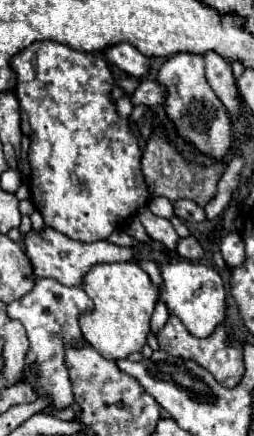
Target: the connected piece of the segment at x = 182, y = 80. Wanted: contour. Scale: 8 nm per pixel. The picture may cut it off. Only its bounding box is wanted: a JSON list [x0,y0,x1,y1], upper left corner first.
[158,53,232,159]

